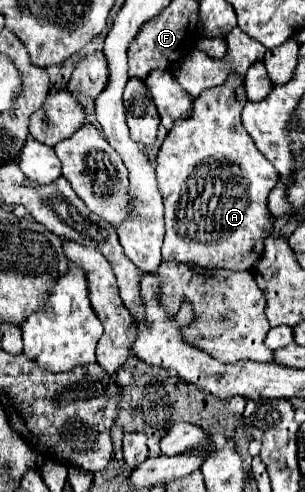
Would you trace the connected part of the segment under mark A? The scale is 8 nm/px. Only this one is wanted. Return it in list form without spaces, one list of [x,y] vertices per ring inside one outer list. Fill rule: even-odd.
[[[229,72],[225,84],[203,90],[191,104],[191,112],[185,120],[177,120],[163,140],[155,174],[165,202],[165,240],[163,260],[175,260],[183,264],[197,264],[203,268],[227,268],[227,270],[251,270],[253,262],[261,254],[263,240],[273,230],[273,218],[267,212],[267,194],[275,186],[279,174],[273,164],[257,150],[251,136],[241,124],[241,110],[247,104],[245,76]]]

